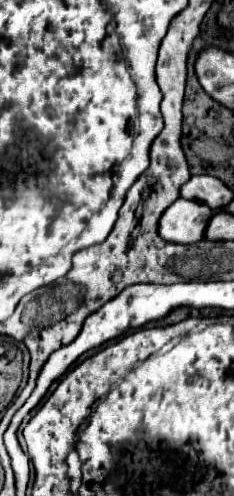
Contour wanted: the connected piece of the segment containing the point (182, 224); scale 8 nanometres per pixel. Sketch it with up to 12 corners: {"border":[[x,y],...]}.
{"border":[[174,200],[158,220],[158,234],[174,244],[204,238],[212,210]]}

